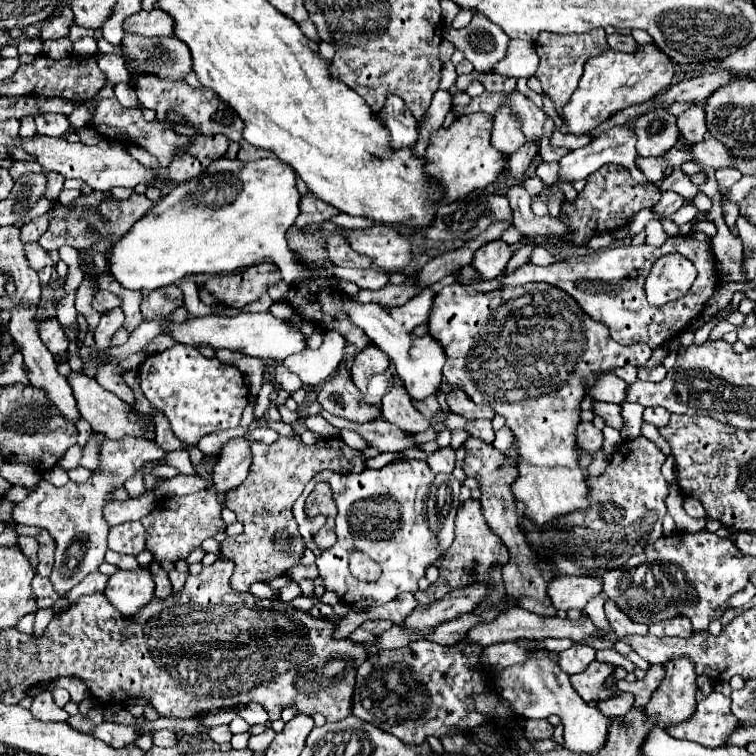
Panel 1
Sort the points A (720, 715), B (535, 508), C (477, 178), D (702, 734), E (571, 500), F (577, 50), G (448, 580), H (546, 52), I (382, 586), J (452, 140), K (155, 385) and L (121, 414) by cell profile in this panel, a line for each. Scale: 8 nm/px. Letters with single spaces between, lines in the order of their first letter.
A D
B E
C J
F H
G
I
K
L

